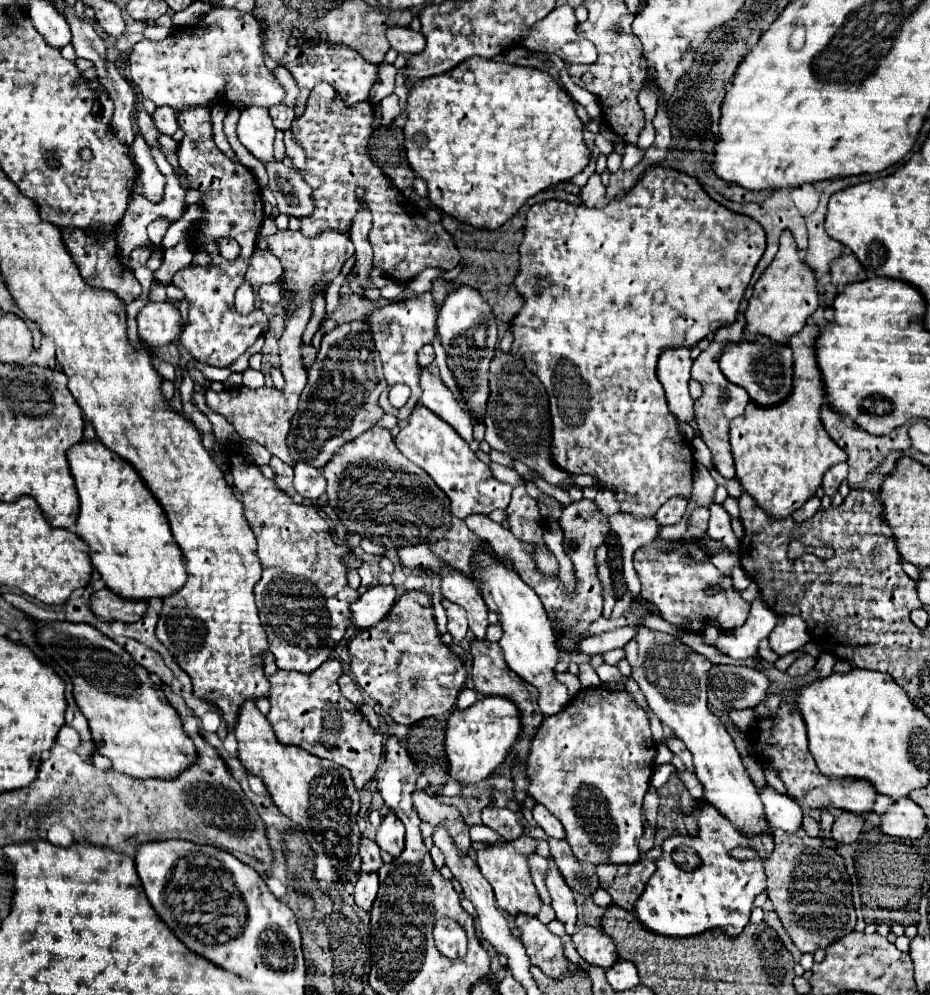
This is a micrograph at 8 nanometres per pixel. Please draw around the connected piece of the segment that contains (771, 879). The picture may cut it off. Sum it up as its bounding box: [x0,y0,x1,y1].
[763,829,857,953]

